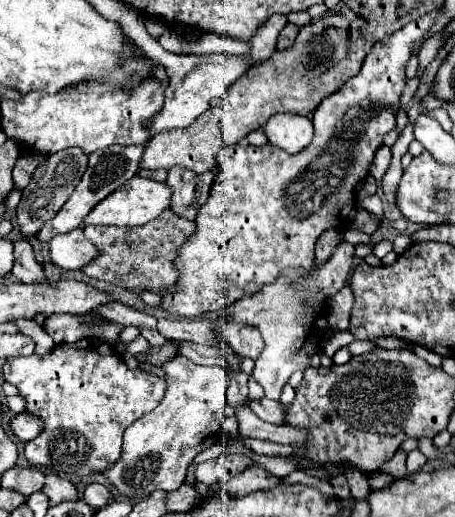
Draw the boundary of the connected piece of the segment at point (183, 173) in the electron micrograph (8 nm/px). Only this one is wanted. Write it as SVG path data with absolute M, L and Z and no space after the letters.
M176 167L168 171L166 181L174 191L172 209L176 211L176 215L182 215L186 219L196 219L200 207L206 203L210 195L210 183L214 181L214 175L210 171L190 173L184 167Z

